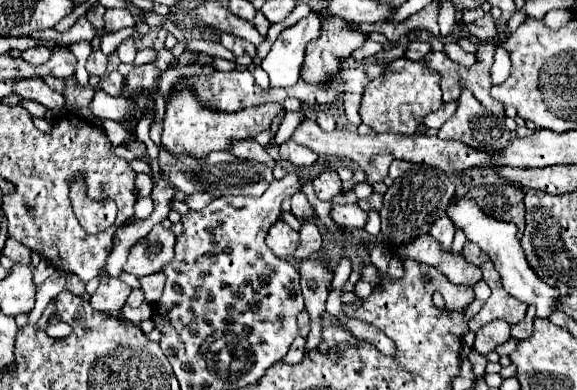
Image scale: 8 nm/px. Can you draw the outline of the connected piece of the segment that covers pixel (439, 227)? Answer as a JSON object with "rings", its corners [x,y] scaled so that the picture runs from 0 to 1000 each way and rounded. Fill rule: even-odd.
{"rings":[[[775,554],[761,559],[761,564],[747,579],[747,595],[744,595],[744,600],[764,626],[764,636],[768,636],[771,646],[782,646],[782,621],[785,621],[789,590],[785,590],[785,574],[778,569]]]}

